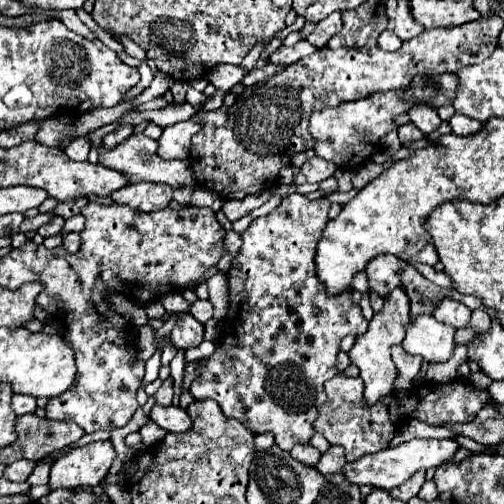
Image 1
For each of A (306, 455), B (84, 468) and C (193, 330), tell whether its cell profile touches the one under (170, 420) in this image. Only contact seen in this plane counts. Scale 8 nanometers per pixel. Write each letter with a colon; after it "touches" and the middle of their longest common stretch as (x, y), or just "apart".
A: apart
B: apart
C: apart

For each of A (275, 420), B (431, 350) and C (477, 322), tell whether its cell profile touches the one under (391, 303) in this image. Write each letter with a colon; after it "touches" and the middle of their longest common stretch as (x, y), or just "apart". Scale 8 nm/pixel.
A: touches (366, 331)
B: touches (404, 331)
C: apart

